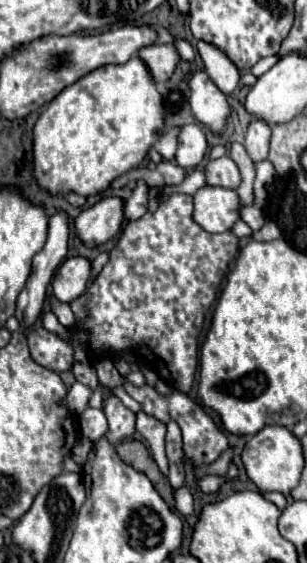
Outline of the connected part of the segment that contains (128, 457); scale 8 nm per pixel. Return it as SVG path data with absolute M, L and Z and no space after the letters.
M121 441L115 445L115 451L117 455L129 463L131 467L135 467L137 471L145 473L153 487L159 491L159 495L167 501L167 505L175 511L175 501L173 501L173 491L171 491L171 485L169 485L169 479L159 471L157 463L153 461L153 457L149 455L147 447L141 443L141 441Z

